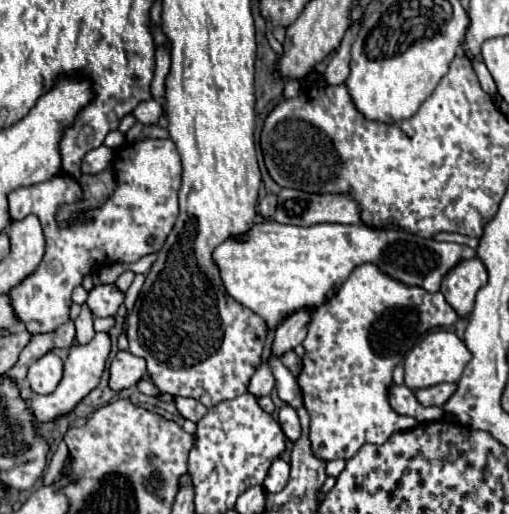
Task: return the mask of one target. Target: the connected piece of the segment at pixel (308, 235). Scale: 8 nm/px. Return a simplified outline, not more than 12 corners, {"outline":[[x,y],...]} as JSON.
{"outline":[[264,221],[214,251],[230,297],[270,329],[354,267],[440,291],[458,243]]}

